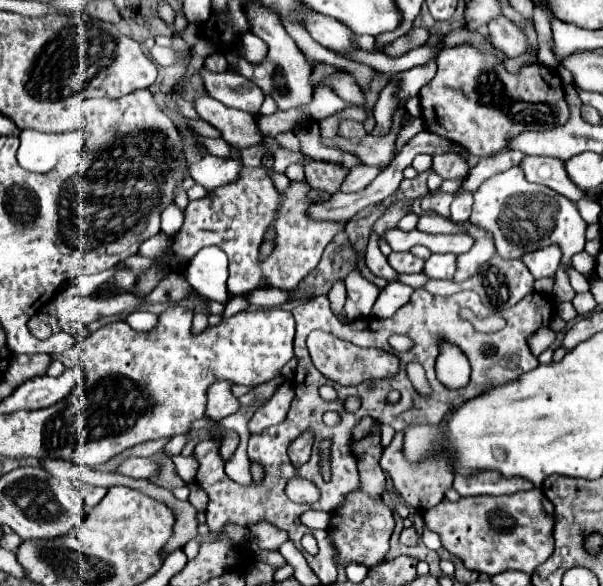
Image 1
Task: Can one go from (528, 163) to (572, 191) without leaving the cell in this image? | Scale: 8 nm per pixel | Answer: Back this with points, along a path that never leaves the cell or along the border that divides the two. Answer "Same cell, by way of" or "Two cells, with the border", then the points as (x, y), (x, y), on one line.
Same cell, by way of (536, 179), (569, 189)

